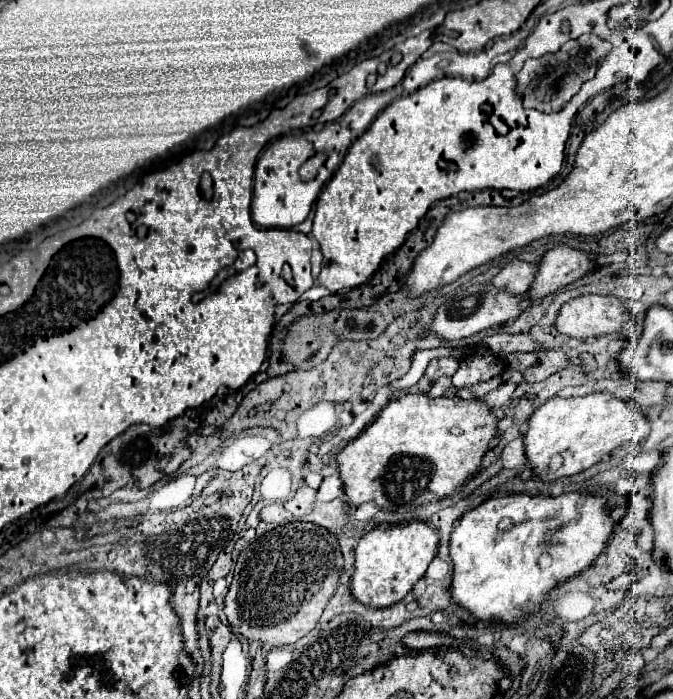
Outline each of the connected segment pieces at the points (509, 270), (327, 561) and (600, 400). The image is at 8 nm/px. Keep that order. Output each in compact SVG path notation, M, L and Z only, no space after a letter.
M512 260L494 276L492 286L522 296L530 288L534 274L536 274L536 264L524 260Z
M290 522L278 526L250 542L238 556L234 580L224 598L224 614L236 634L260 642L264 648L284 648L306 636L322 616L328 598L338 586L344 558L334 534L310 522Z
M596 392L586 396L550 398L528 418L528 428L522 434L522 440L534 478L554 482L558 478L574 476L592 468L606 454L614 452L626 442L640 444L648 432L648 422L638 406L626 400L618 400L606 392Z

